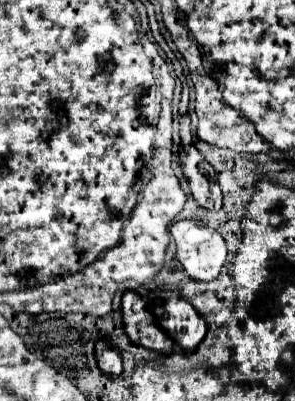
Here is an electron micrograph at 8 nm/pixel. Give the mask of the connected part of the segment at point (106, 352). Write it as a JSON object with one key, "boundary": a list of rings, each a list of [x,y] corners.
{"boundary":[[[99,341],[95,345],[95,359],[97,359],[97,365],[101,369],[101,373],[105,373],[107,377],[119,377],[121,375],[121,355],[111,349],[107,343]]]}

